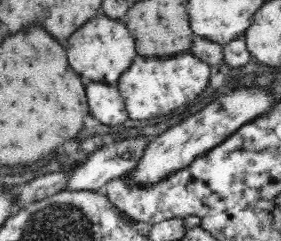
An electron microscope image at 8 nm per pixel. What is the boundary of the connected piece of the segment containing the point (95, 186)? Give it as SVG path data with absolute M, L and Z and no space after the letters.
M150 137L123 138L104 144L77 166L65 186L68 190L97 191L106 182L131 172L146 150Z

